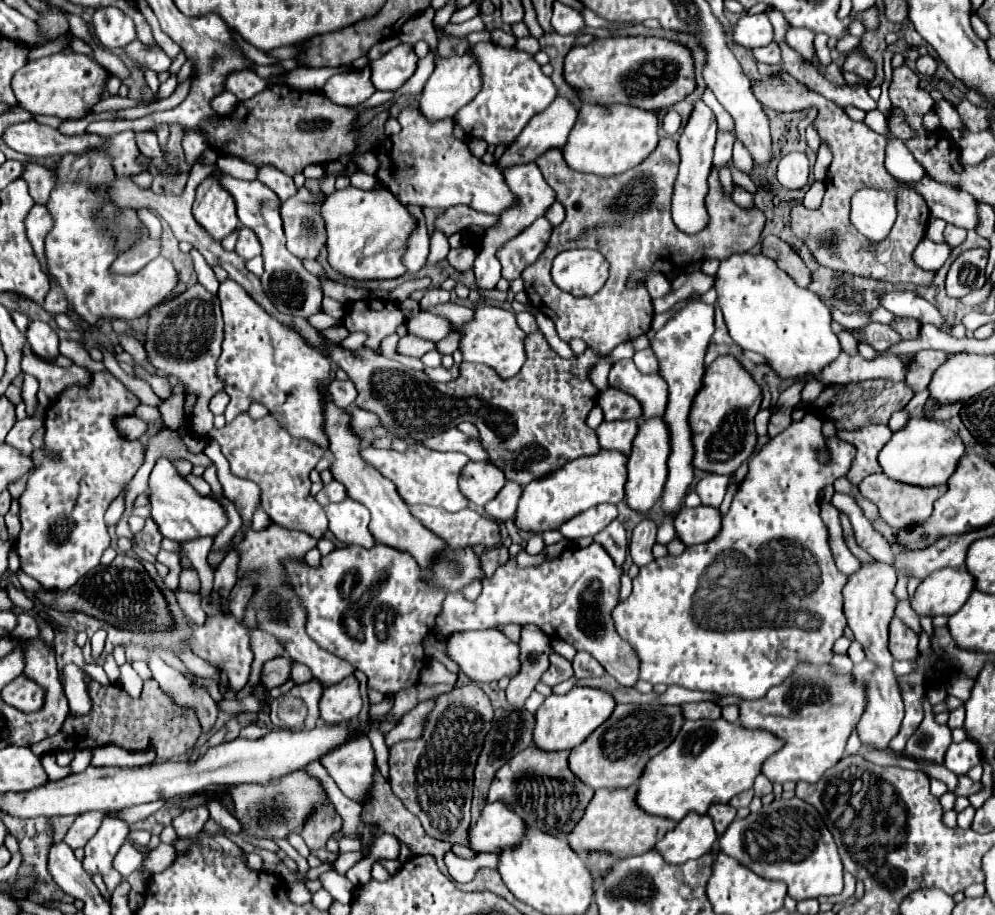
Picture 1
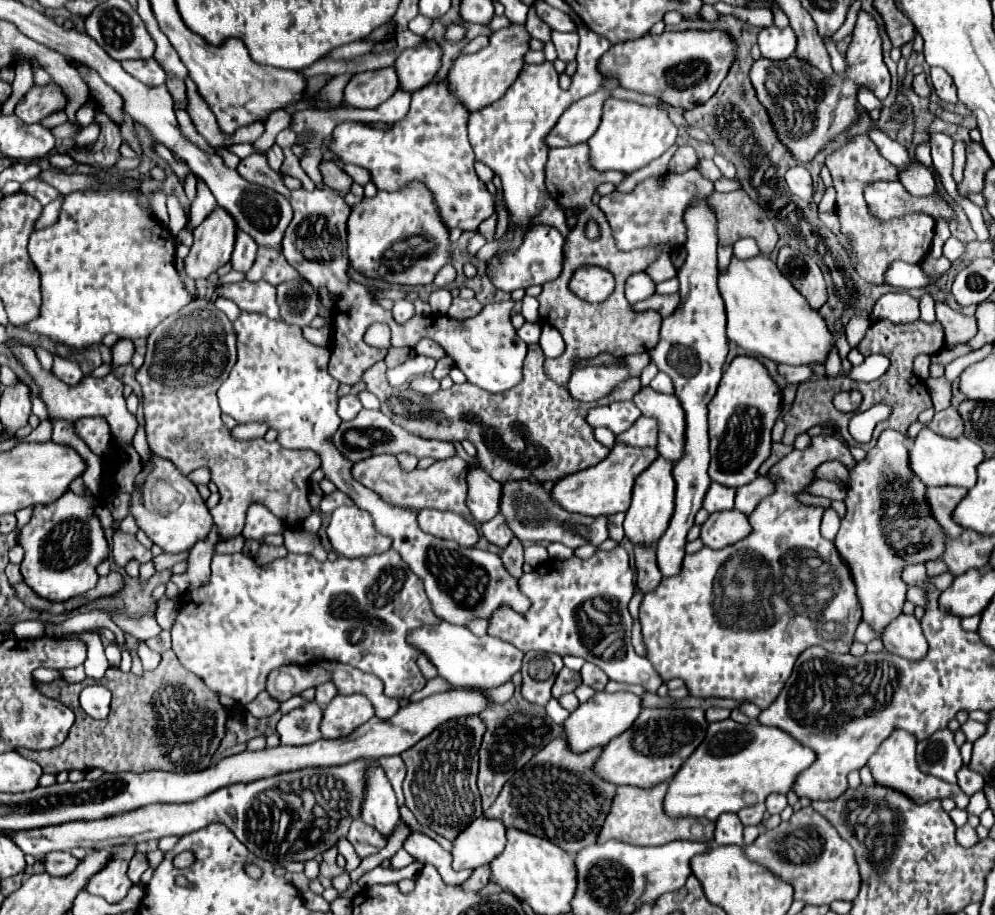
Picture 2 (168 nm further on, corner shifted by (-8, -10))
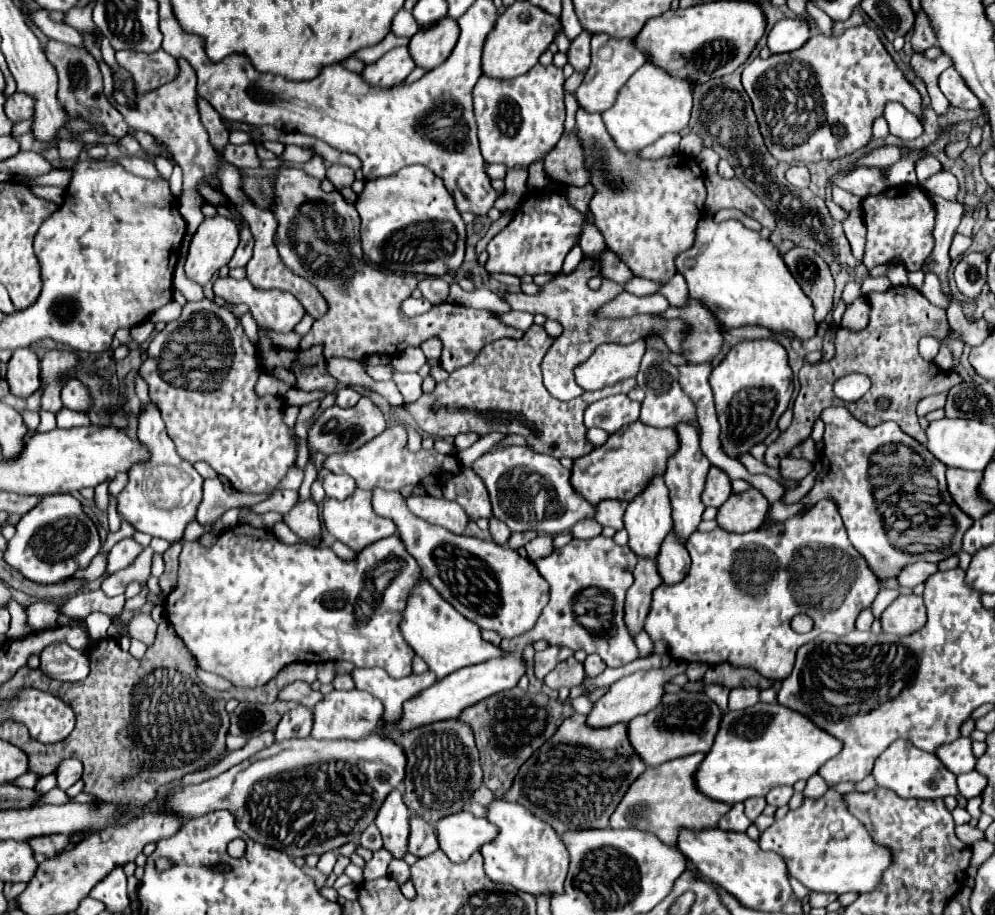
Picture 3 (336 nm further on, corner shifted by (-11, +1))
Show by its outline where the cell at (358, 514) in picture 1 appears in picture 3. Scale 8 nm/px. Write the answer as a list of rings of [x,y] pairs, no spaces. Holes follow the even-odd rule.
[[[356,489],[352,493],[352,497],[344,499],[344,501],[336,501],[336,499],[326,499],[324,507],[322,507],[322,521],[326,531],[330,533],[332,539],[342,541],[344,545],[348,545],[350,549],[354,549],[356,553],[360,553],[360,549],[364,549],[366,545],[372,545],[384,537],[390,537],[396,533],[396,525],[374,513],[372,509],[372,493]]]

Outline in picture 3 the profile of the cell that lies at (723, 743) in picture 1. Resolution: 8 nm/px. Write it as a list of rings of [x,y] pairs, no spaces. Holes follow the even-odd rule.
[[[756,703],[754,707],[748,707],[744,711],[728,711],[722,717],[716,741],[708,751],[706,759],[702,761],[700,769],[696,771],[696,785],[704,795],[716,801],[734,805],[750,797],[764,797],[772,787],[778,787],[778,785],[794,785],[800,779],[808,781],[812,775],[818,773],[818,769],[828,759],[838,755],[840,749],[842,749],[840,739],[828,735],[828,731],[808,721],[808,717],[804,717],[802,713],[784,709],[778,703],[772,703],[772,705]]]

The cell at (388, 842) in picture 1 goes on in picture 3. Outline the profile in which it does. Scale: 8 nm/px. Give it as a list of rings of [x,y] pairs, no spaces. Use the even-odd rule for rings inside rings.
[[[414,817],[410,821],[410,843],[408,851],[416,857],[426,857],[438,849],[436,831],[432,825],[428,825],[424,819]]]

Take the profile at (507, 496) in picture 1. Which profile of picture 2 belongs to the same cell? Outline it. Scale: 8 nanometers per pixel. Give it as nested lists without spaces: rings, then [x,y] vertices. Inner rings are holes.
[[[497,514],[493,520],[485,522],[481,526],[481,532],[489,542],[493,542],[501,548],[505,548],[513,540],[513,530],[509,528],[509,524],[505,524],[505,516],[501,516],[501,514]]]

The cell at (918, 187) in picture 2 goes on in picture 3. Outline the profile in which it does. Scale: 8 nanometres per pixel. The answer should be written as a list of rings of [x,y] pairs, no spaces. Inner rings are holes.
[[[942,171],[942,173],[934,175],[934,177],[930,177],[924,183],[924,189],[930,191],[930,195],[938,195],[938,197],[944,197],[948,201],[954,201],[958,191],[960,191],[960,183],[952,173]]]

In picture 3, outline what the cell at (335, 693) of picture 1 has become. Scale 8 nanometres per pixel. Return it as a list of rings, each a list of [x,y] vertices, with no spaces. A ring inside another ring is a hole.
[[[332,691],[324,695],[322,701],[318,701],[312,709],[314,725],[312,725],[312,737],[314,739],[350,739],[358,741],[370,733],[374,733],[384,715],[384,705],[372,697],[366,691]]]

